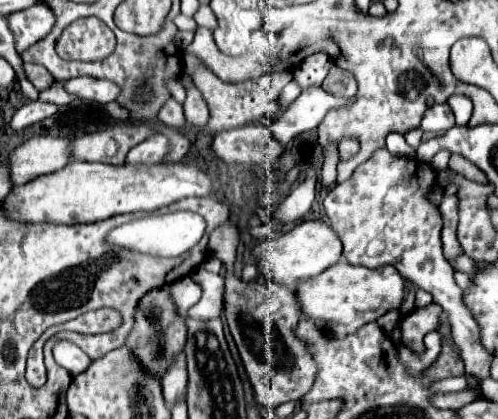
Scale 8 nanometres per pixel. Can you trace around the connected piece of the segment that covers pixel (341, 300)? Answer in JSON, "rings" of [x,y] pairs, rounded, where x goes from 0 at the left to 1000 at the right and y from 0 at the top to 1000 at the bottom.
{"rings":[[[677,625],[661,644],[645,649],[633,663],[608,668],[596,683],[596,711],[604,721],[604,745],[612,749],[612,759],[629,759],[633,768],[645,768],[645,783],[653,788],[653,797],[677,802],[677,807],[685,807],[693,797],[709,797],[729,773],[761,764],[781,740],[801,740],[813,706],[817,706],[817,668],[793,644],[793,635],[765,635],[765,640],[745,644],[745,640],[729,640],[729,635],[705,635],[697,625]]]}

